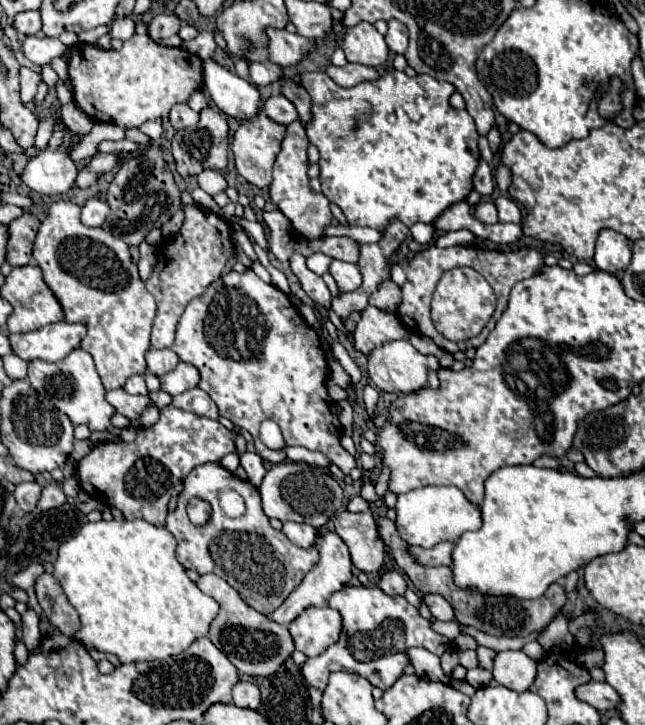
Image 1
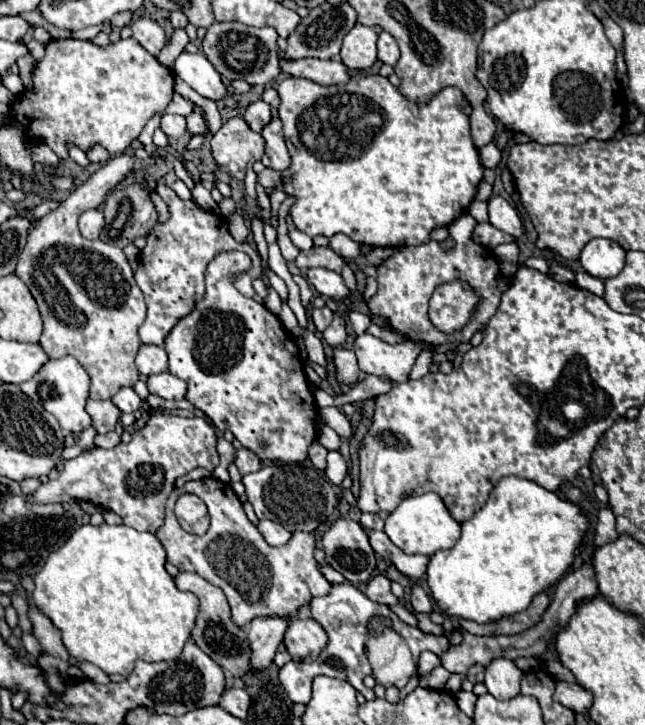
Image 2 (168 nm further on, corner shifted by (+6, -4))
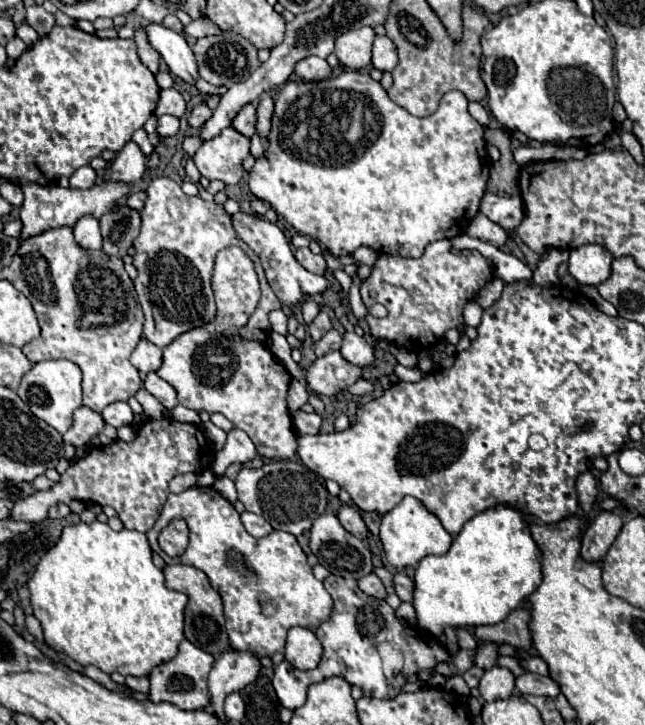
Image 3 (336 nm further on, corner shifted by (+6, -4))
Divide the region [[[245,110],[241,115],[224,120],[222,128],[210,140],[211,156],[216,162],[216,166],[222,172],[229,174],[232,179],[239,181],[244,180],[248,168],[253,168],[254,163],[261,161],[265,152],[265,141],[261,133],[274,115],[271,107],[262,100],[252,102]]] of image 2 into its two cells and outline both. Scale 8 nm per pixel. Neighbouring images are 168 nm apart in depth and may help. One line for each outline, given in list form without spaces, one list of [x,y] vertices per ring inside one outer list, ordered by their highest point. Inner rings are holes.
[[[262,100],[252,102],[245,110],[241,116],[253,132],[262,133],[263,128],[270,123],[270,119],[274,115],[271,107]]]
[[[241,115],[227,118],[221,127],[210,140],[211,156],[222,172],[243,181],[246,170],[261,161],[265,141],[261,133],[250,130]]]

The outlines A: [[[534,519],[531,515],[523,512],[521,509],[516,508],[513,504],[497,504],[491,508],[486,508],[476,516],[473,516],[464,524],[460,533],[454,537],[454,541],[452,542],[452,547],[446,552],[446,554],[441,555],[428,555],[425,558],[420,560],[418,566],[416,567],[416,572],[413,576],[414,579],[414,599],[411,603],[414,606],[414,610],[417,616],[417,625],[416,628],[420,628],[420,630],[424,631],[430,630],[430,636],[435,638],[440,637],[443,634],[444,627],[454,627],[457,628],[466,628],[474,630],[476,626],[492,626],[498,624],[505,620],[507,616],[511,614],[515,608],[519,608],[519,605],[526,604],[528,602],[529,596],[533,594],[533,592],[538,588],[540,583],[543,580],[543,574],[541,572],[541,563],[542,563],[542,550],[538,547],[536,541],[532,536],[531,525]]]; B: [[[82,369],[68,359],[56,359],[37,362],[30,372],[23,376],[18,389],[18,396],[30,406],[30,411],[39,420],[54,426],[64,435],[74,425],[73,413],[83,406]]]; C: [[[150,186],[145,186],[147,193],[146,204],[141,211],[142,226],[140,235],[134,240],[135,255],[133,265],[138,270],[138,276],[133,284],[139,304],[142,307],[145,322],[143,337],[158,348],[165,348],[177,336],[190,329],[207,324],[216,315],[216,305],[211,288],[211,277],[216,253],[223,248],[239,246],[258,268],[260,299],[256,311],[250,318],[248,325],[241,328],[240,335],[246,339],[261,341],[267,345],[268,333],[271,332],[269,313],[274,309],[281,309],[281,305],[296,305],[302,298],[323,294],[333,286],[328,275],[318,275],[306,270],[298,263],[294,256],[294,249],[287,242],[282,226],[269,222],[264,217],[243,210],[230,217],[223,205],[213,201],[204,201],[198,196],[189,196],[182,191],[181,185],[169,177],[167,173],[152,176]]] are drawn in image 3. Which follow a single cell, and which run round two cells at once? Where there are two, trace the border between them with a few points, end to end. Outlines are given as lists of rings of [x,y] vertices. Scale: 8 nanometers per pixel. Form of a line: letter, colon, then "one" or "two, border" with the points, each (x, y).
A: one
B: one
C: two, border (231, 217), (233, 229), (256, 254), (263, 267), (265, 279), (281, 304)

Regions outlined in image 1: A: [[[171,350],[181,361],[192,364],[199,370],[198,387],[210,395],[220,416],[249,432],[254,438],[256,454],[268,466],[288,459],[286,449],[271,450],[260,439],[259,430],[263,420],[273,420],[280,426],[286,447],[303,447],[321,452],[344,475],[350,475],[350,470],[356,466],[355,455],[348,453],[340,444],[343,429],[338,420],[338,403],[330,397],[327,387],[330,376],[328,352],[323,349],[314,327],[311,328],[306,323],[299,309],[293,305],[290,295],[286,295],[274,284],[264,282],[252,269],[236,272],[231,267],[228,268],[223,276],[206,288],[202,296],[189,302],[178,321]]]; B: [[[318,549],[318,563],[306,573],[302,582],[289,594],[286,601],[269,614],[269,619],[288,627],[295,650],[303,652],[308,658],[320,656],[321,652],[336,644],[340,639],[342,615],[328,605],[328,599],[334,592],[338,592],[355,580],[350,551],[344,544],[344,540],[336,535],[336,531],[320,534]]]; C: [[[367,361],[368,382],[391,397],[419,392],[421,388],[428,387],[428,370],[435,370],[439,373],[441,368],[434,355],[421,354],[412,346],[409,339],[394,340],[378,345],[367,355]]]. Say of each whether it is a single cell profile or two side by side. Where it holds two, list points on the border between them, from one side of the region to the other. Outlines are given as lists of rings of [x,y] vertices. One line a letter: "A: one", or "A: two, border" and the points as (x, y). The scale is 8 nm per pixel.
A: one
B: two, border (327, 605), (306, 607), (288, 626)
C: one

